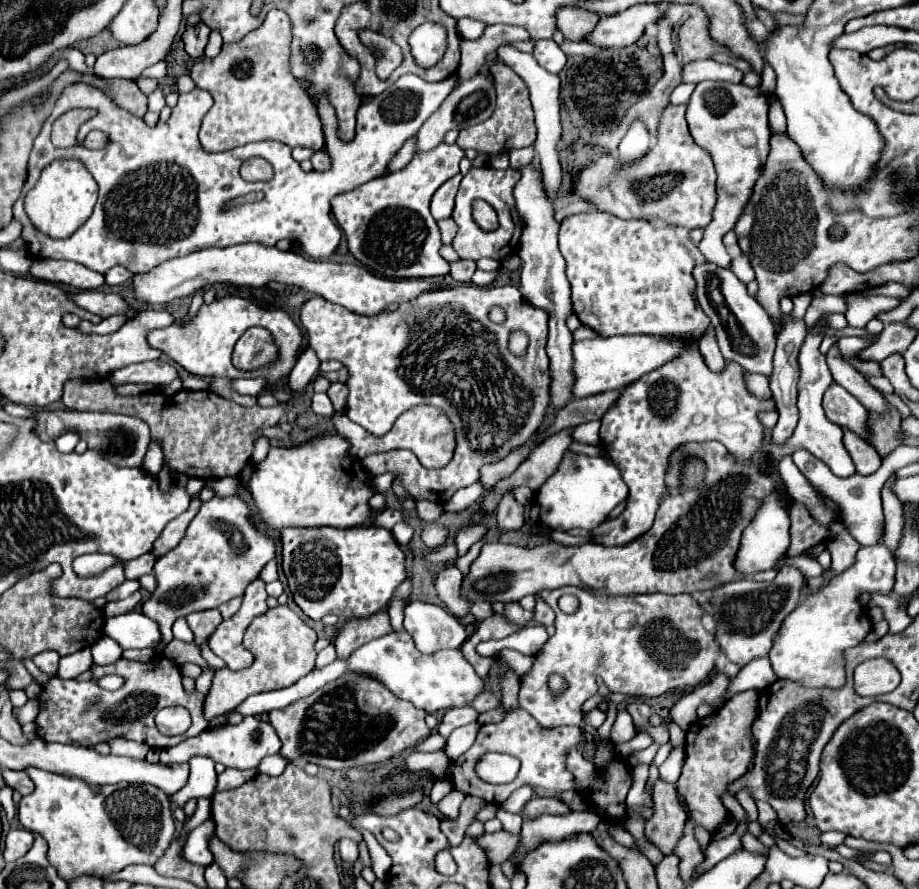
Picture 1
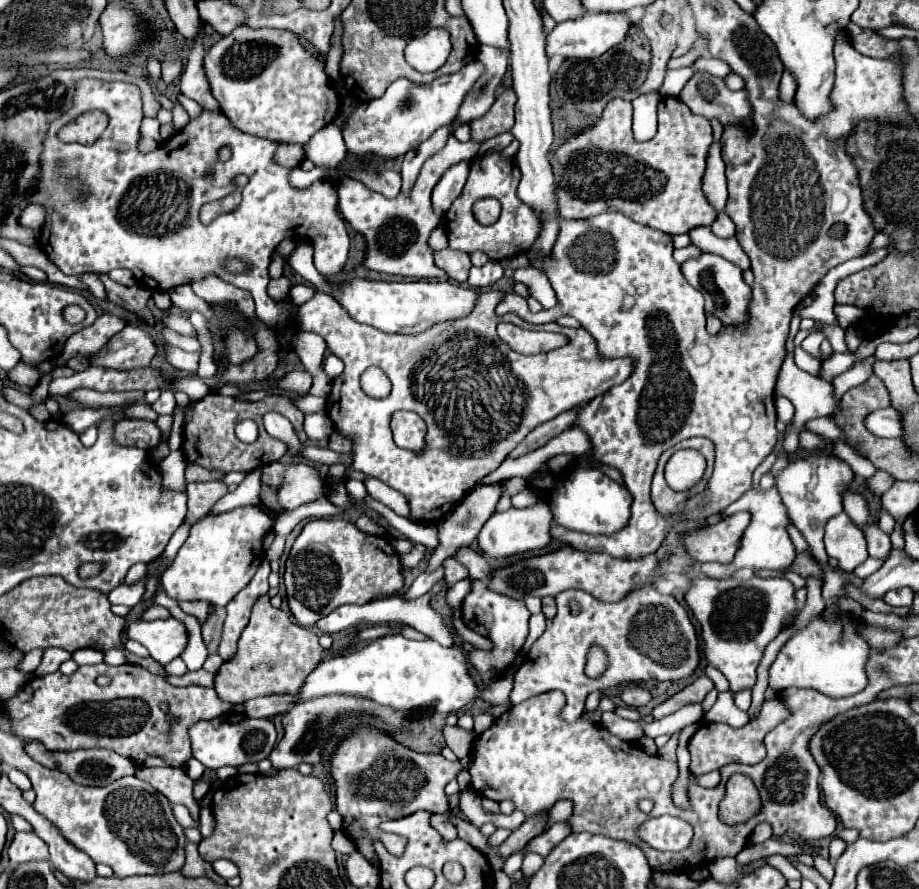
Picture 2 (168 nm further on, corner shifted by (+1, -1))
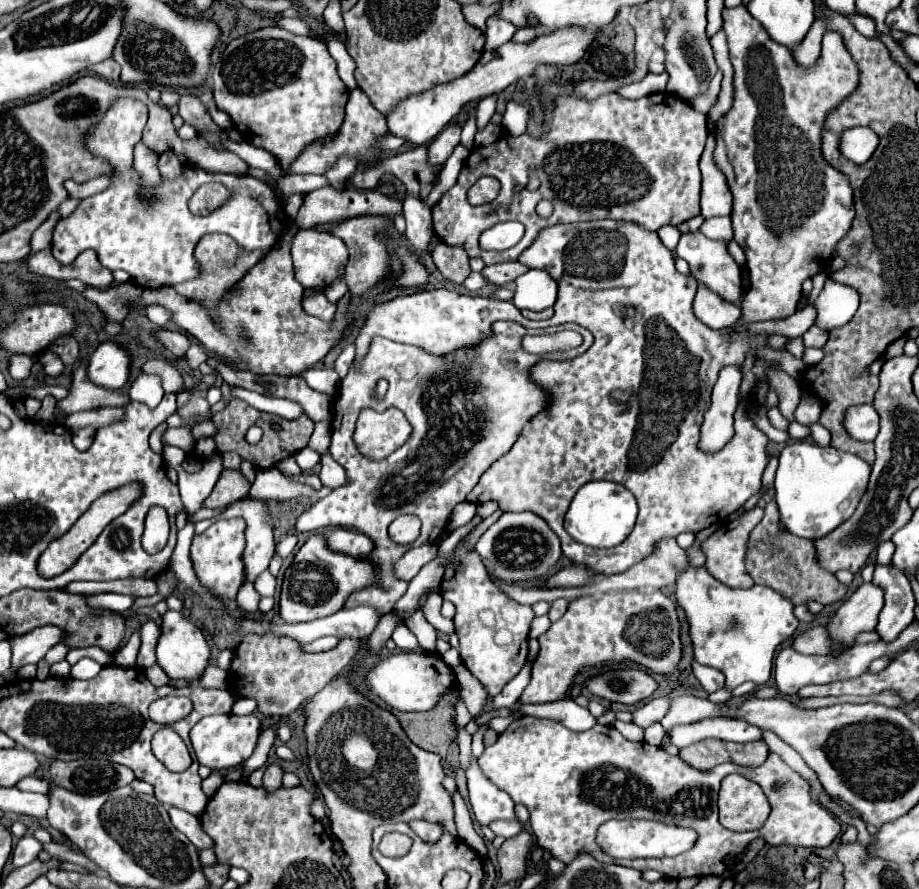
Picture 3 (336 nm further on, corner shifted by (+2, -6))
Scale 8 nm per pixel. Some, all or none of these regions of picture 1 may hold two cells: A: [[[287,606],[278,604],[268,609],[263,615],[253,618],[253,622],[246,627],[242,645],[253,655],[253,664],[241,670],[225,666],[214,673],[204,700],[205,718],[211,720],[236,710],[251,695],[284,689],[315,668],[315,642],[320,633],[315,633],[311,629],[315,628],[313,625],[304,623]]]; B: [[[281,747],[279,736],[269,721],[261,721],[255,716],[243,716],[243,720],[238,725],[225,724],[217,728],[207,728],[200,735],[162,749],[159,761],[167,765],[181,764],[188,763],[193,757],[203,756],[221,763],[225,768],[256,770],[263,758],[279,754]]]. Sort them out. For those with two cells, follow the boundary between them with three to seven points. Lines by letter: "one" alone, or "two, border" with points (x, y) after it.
A: one
B: one

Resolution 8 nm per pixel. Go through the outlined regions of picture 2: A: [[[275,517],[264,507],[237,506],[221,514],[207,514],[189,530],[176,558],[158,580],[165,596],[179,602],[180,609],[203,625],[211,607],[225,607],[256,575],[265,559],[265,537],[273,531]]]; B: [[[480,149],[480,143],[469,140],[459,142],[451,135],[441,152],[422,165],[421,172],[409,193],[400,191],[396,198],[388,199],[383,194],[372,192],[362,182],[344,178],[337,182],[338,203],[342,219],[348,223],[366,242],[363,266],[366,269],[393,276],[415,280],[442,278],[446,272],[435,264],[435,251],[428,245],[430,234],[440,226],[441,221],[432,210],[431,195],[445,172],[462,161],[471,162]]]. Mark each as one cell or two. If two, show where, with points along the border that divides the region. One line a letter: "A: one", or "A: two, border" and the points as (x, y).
A: two, border (179, 603), (181, 601), (201, 599), (207, 601), (212, 606)
B: one

